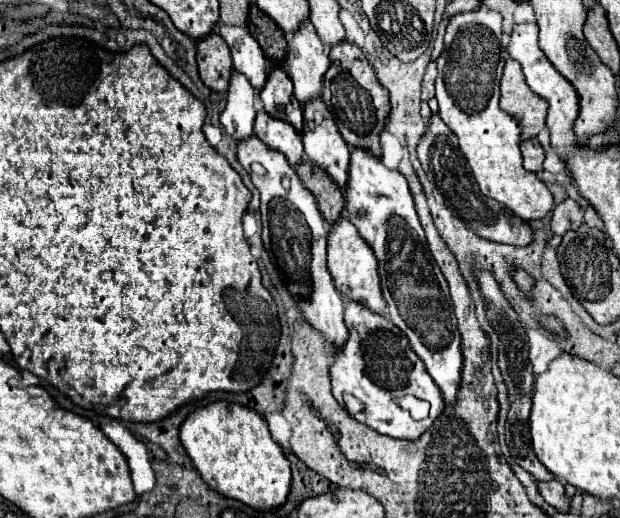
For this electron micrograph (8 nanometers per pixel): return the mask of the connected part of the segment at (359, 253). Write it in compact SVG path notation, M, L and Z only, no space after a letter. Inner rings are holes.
M340 214L340 218L330 226L328 234L328 268L336 282L336 288L344 298L358 300L360 304L366 304L368 308L374 308L374 312L386 312L386 302L380 292L380 276L378 276L378 264L372 248L366 244L366 240L358 234L356 226L346 218L346 214Z

